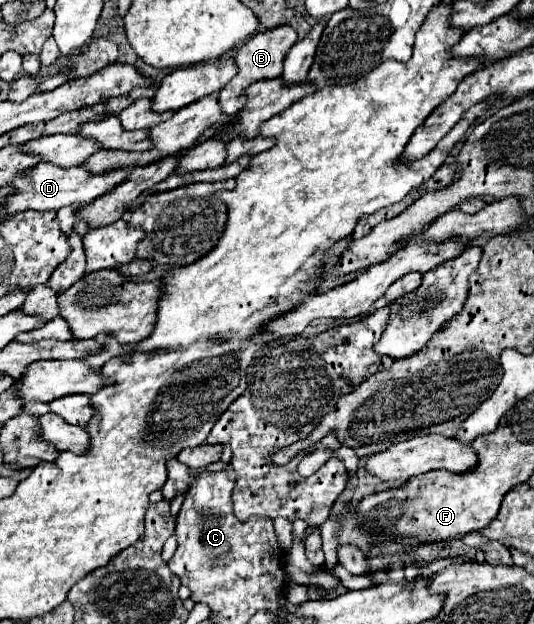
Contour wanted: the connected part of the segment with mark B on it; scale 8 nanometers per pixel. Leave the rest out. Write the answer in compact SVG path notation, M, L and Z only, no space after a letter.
M276 27L276 29L264 29L264 33L256 33L254 37L250 37L234 55L234 61L236 61L236 67L238 67L238 73L236 77L232 77L232 81L220 91L218 95L218 103L222 107L222 111L228 115L228 117L234 117L240 109L242 109L242 91L246 87L250 87L252 83L256 81L262 81L262 79L276 79L282 75L282 61L286 57L286 53L290 51L290 47L296 43L296 31L292 27Z

